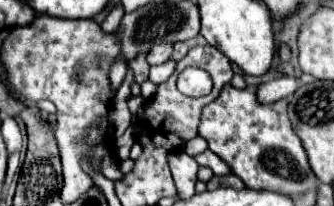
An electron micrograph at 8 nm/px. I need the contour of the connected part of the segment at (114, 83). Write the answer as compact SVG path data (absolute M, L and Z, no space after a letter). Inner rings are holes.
M118 59L110 70L110 86L113 92L112 98L115 96L118 88L121 86L127 72L127 63L122 59Z

